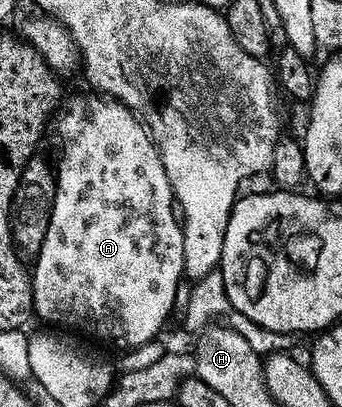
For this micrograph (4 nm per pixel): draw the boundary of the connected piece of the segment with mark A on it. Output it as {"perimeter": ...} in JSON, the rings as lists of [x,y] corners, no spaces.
{"perimeter":[[[90,95],[91,97],[75,97],[71,102],[68,100],[66,104],[62,106],[61,112],[57,117],[57,125],[59,121],[59,141],[63,144],[63,154],[59,157],[59,163],[57,161],[57,168],[55,169],[56,179],[56,193],[53,199],[51,218],[49,219],[48,233],[45,235],[44,242],[40,245],[40,251],[38,256],[34,258],[35,269],[33,265],[33,272],[31,273],[31,294],[33,295],[33,313],[37,318],[40,317],[43,321],[48,321],[48,326],[59,327],[55,325],[64,325],[67,329],[76,329],[79,333],[88,333],[91,337],[96,337],[99,341],[108,341],[111,345],[116,345],[119,351],[126,351],[128,349],[136,348],[139,344],[147,343],[160,336],[159,328],[162,327],[166,321],[167,316],[173,313],[175,309],[175,296],[179,290],[181,282],[184,280],[185,274],[183,271],[183,226],[180,218],[177,216],[177,202],[175,200],[175,192],[171,189],[169,183],[169,175],[165,175],[165,167],[161,163],[159,158],[159,149],[155,145],[155,142],[151,140],[151,134],[147,132],[147,126],[139,120],[136,114],[131,110],[125,108],[119,101],[113,101],[103,95]]]}

